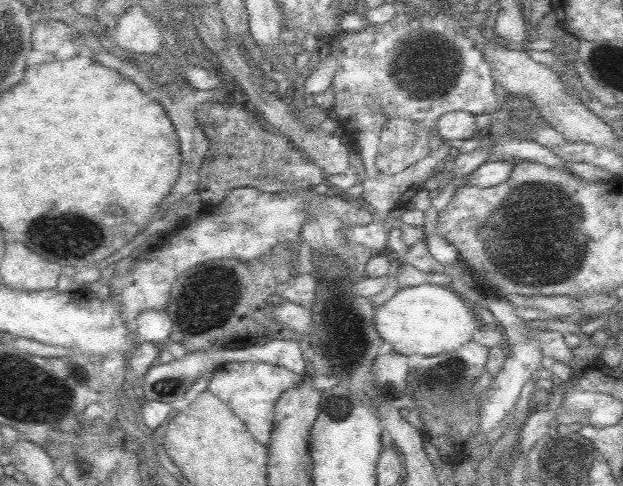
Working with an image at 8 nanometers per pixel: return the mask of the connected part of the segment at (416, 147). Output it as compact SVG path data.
M393 119L380 133L380 155L375 157L378 170L391 177L424 159L430 152L428 137L428 130L420 122Z

